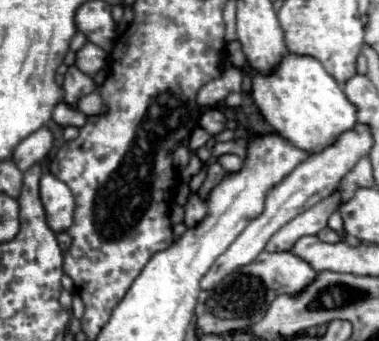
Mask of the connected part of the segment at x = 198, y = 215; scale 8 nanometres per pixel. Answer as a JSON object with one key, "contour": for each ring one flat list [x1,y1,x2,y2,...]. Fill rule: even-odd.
{"contour":[[192,193,184,205,184,211,186,211,186,217,184,217,186,227,194,227,198,221,206,217,206,201,198,193]]}

